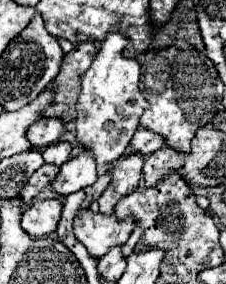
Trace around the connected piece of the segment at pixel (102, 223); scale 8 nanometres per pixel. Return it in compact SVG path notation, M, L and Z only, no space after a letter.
M87 210L87 212L79 212L79 216L75 216L73 234L87 248L89 256L99 260L113 246L123 246L127 242L127 238L131 236L133 228L135 228L133 220L119 222L115 214L103 216L103 214L95 214L95 212Z

